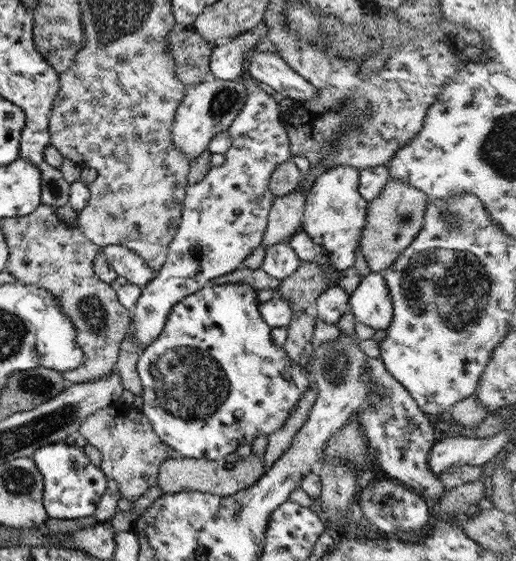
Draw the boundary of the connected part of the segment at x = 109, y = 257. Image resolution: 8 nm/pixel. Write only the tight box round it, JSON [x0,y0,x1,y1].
[99,245,155,289]

